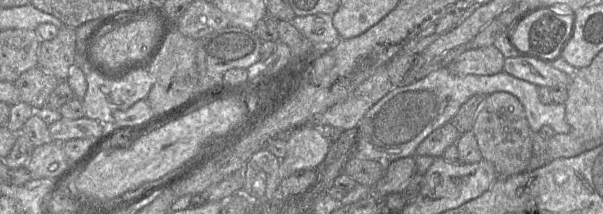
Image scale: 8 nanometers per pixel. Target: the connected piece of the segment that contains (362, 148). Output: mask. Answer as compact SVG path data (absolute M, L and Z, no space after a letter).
M444 66L416 82L394 87L373 105L357 125L353 156L376 160L381 164L389 164L403 157L415 157L418 145L434 130L451 122L461 105L470 97L478 94L487 96L495 92L507 92L520 101L532 132L538 132L542 126L548 125L558 134L570 133L564 104L542 104L538 96L539 86L504 71L494 75L459 76L452 73L449 66Z

